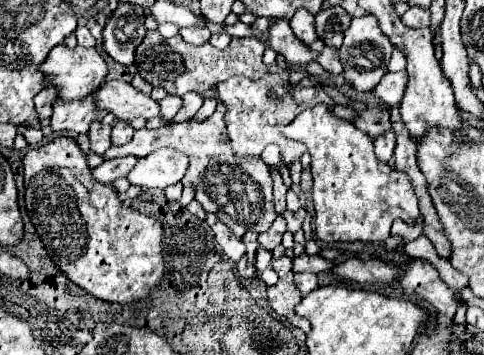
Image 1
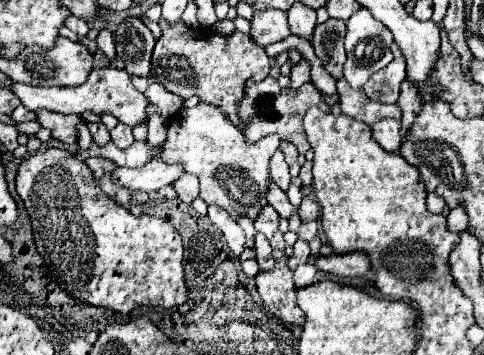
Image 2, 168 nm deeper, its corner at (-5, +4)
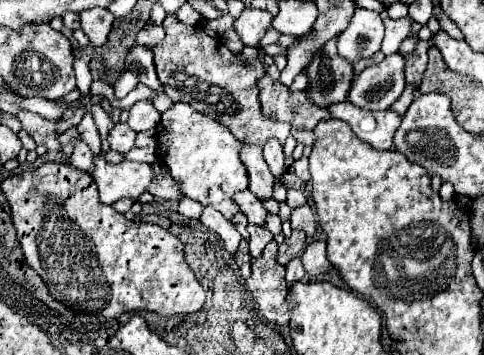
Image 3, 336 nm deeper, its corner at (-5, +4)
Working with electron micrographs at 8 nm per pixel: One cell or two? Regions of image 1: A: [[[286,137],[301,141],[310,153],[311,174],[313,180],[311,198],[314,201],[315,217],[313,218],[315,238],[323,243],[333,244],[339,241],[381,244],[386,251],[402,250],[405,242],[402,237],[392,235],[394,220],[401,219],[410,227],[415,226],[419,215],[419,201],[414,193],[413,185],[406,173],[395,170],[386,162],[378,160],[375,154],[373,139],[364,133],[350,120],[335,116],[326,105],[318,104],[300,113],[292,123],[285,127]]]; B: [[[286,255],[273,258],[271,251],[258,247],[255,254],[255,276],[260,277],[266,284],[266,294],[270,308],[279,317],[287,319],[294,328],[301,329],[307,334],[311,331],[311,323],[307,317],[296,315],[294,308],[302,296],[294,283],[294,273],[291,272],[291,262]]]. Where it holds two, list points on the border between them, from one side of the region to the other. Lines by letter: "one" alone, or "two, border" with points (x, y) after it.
A: one
B: two, border (273, 258), (271, 266), (277, 275), (277, 280), (267, 286)

